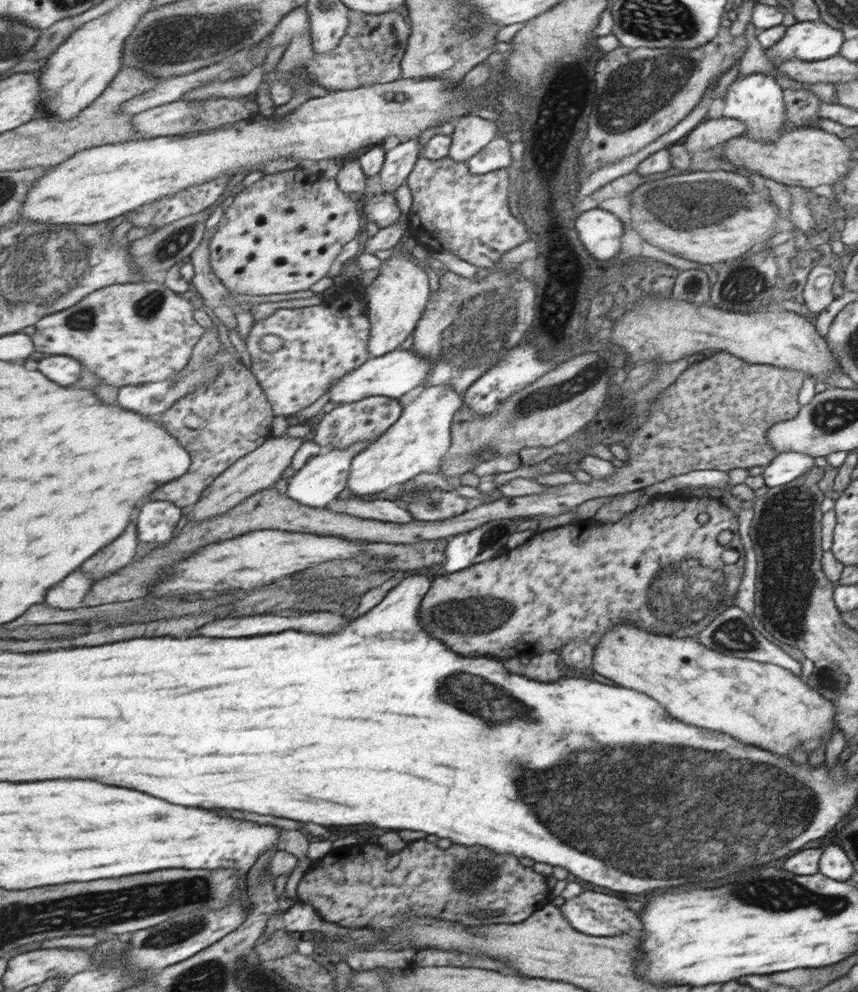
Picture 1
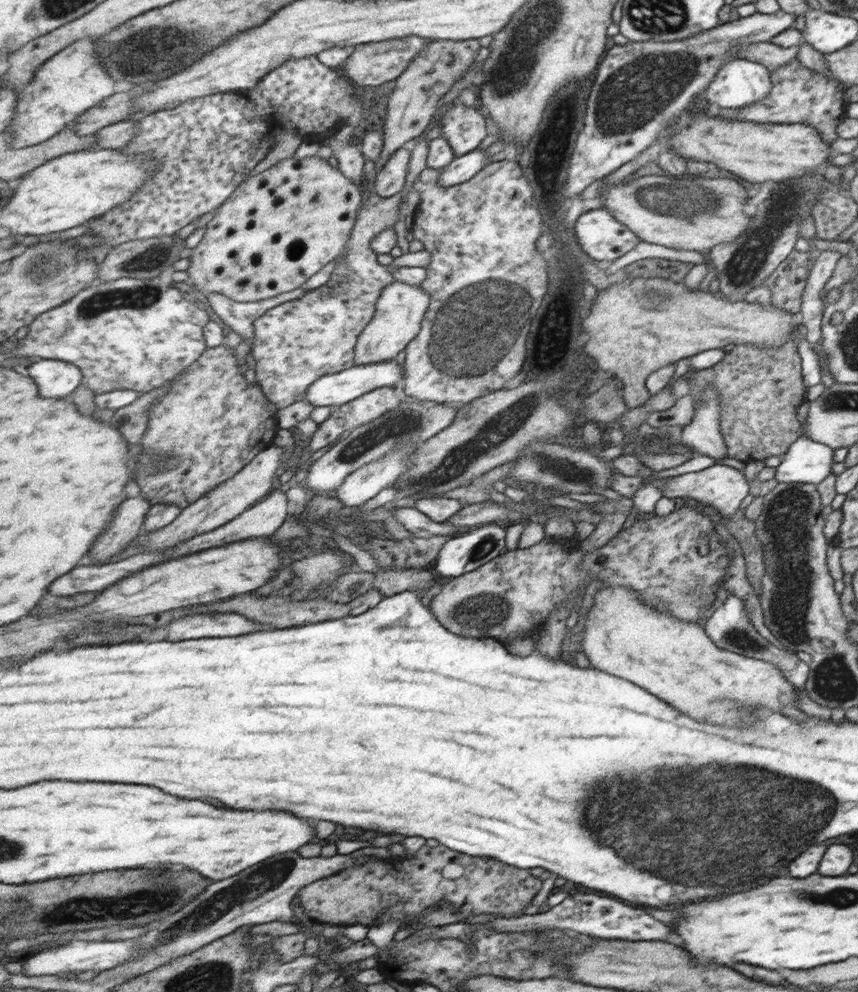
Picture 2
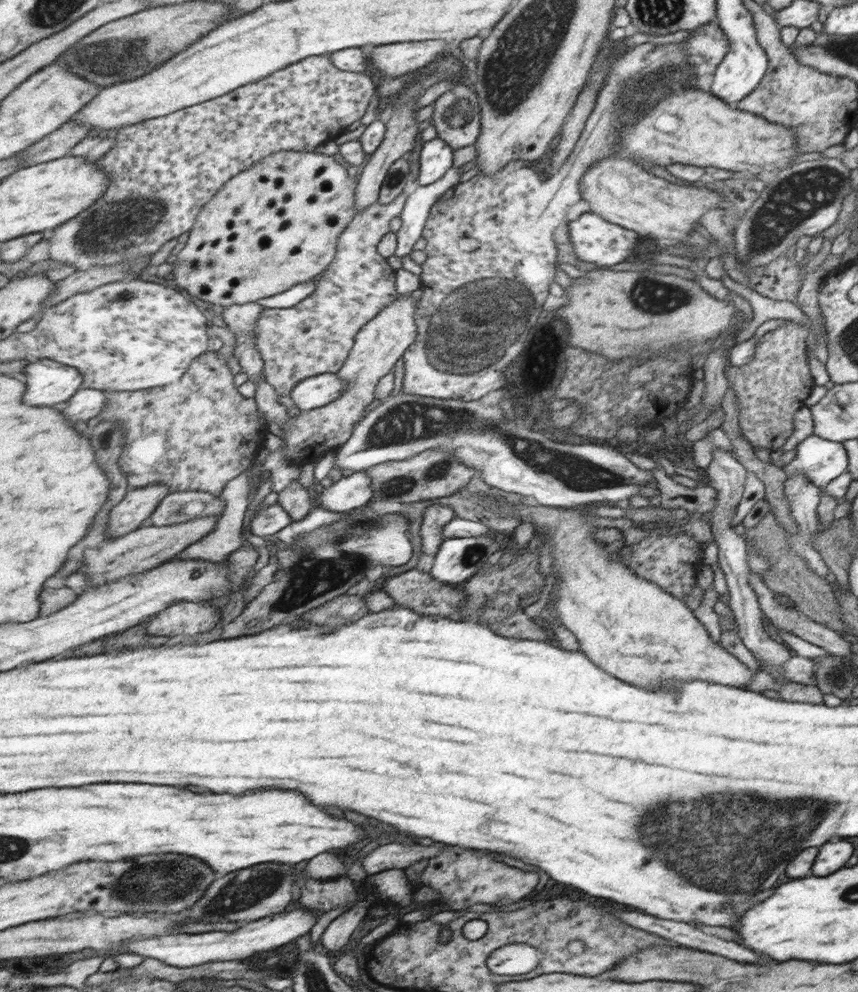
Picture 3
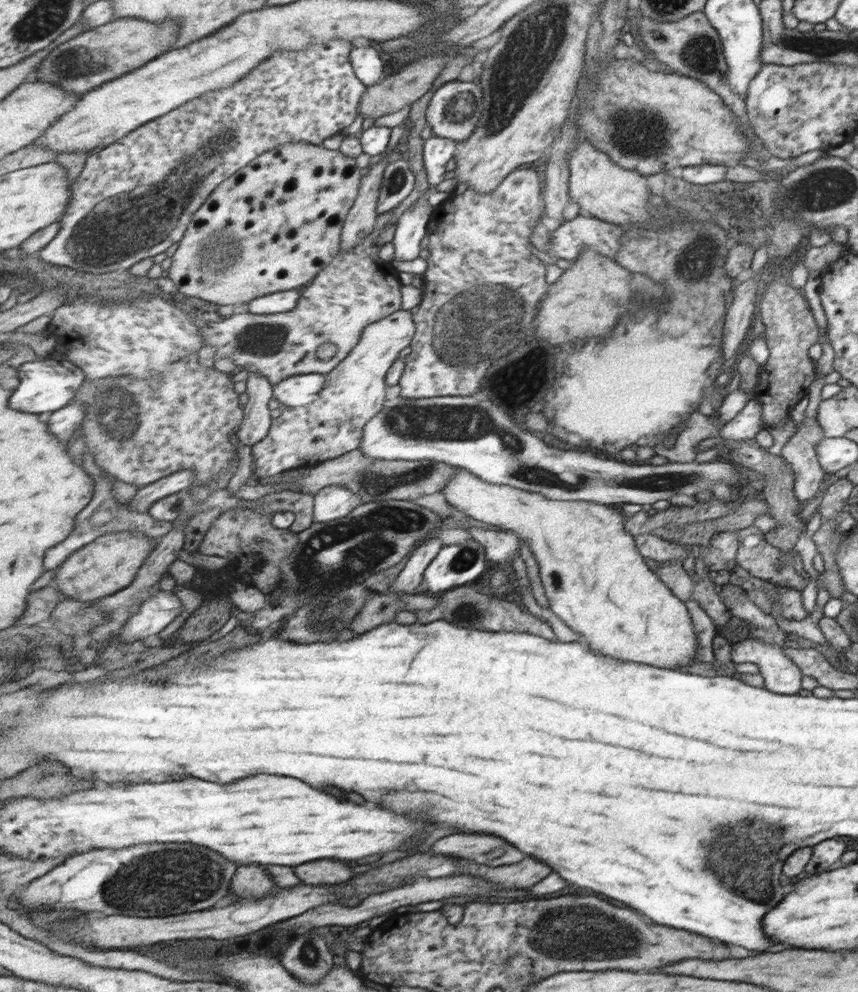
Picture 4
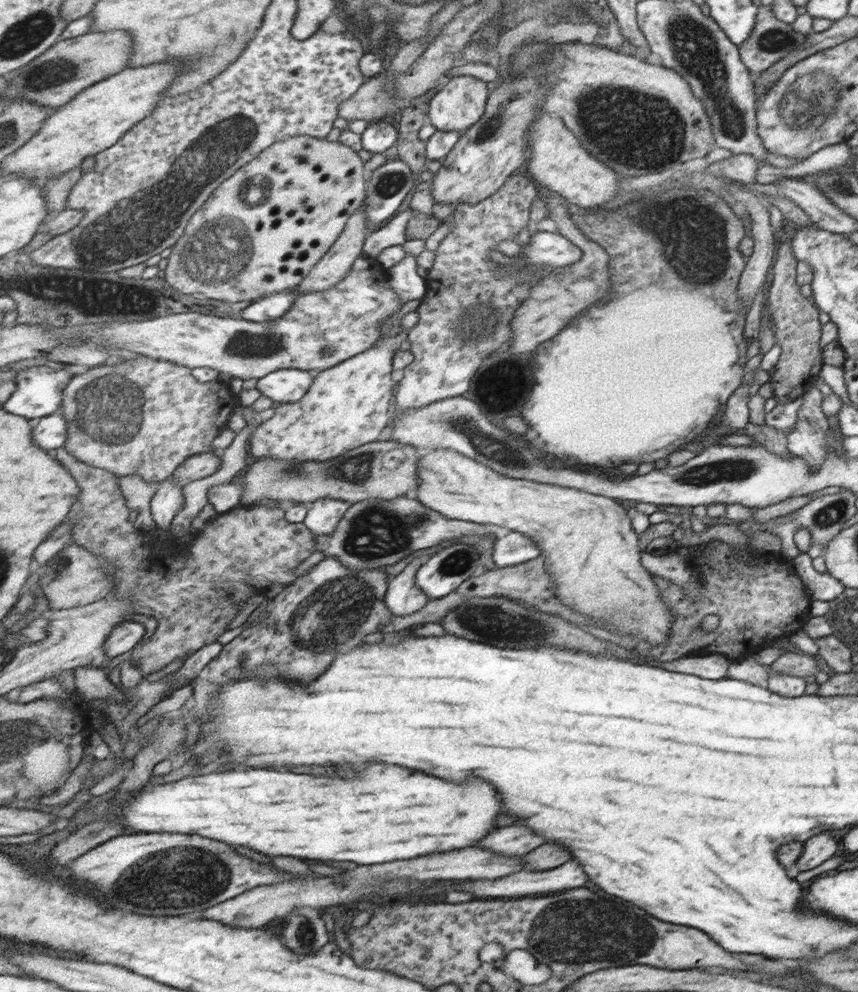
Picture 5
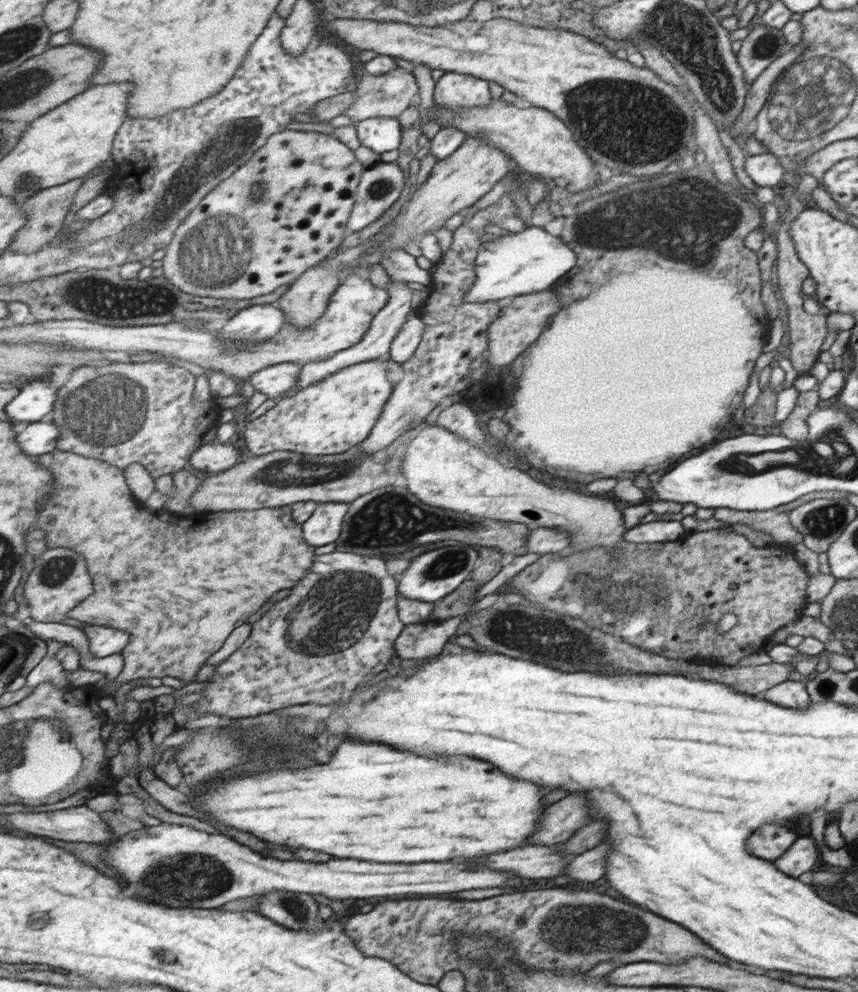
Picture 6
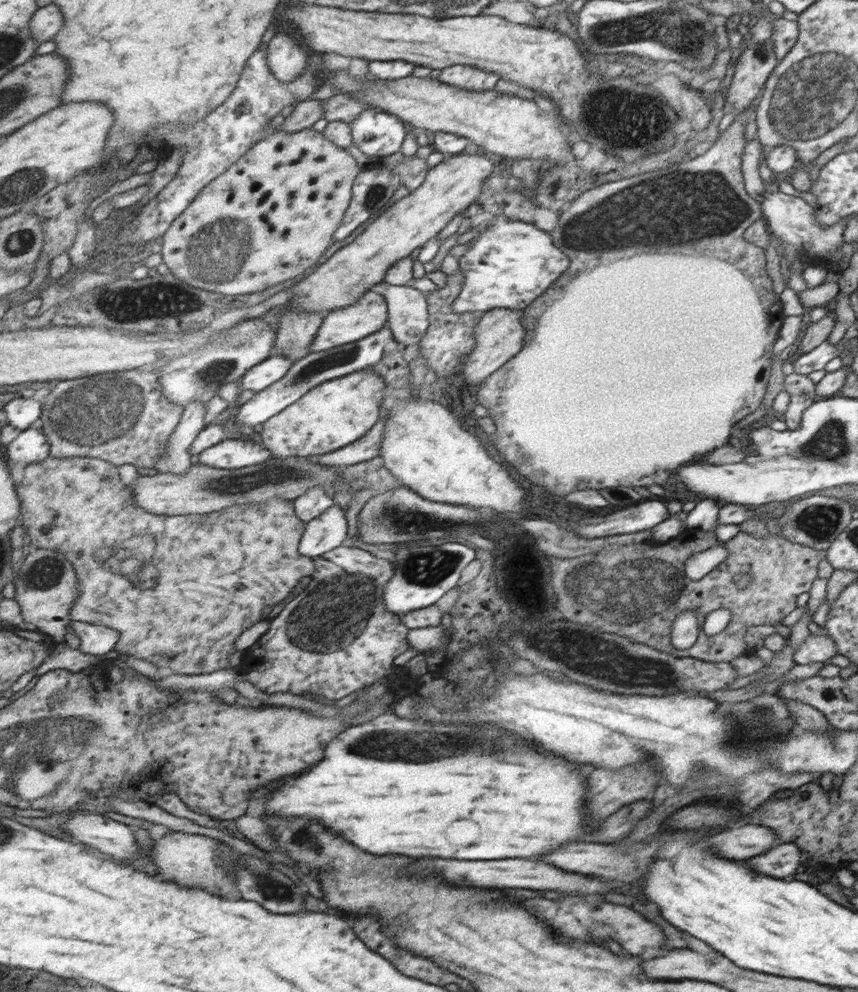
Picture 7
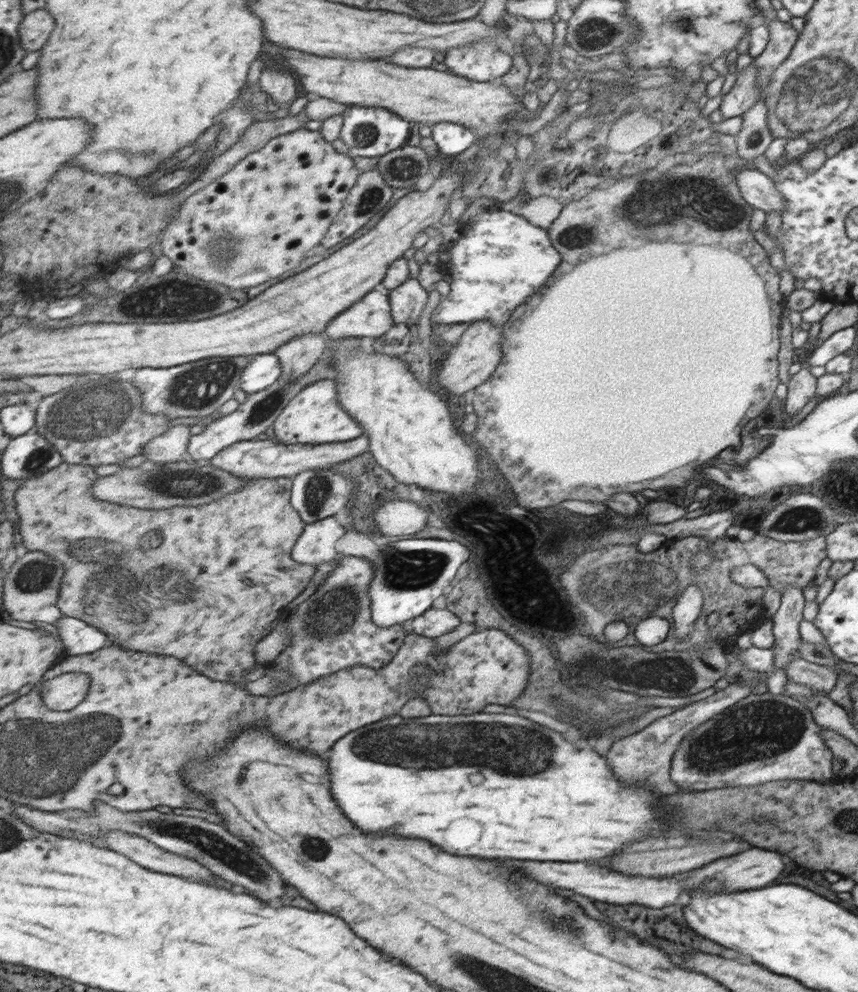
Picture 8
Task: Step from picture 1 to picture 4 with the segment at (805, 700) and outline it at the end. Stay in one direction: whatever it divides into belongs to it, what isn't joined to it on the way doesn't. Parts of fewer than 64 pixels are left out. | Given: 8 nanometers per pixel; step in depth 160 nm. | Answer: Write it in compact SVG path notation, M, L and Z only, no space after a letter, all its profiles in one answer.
M456 468L457 476L442 490L445 500L465 515L511 531L528 546L538 563L544 596L549 609L565 626L577 633L580 640L609 658L678 670L696 662L697 640L689 614L670 588L665 588L659 577L647 570L643 558L635 550L631 535L625 530L623 516L609 505L586 500L549 500L536 492L493 484L477 478L463 468Z

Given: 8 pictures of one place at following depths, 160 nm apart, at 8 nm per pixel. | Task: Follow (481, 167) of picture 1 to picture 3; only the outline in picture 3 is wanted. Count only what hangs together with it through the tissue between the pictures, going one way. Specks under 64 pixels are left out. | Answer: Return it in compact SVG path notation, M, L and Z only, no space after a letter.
M451 168L440 181L420 186L410 194L402 212L402 225L396 231L398 238L394 256L401 258L413 252L417 240L424 238L425 225L431 209L450 189L457 186L461 174L459 168Z

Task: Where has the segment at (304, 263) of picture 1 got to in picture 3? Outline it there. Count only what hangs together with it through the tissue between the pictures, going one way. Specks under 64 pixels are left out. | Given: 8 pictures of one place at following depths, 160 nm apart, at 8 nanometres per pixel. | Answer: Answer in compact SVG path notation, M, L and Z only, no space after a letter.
M281 151L279 153L269 155L257 165L249 170L241 172L236 177L229 180L228 185L217 194L213 201L205 205L197 219L196 225L190 230L188 240L185 246L177 254L177 262L175 262L173 274L176 284L193 296L193 299L228 307L231 305L244 305L247 303L258 302L262 298L269 298L277 294L284 293L286 290L300 285L304 282L313 282L319 278L321 274L329 269L329 266L336 261L338 248L340 246L340 236L345 229L352 224L358 210L357 202L357 182L358 178L349 176L349 170L339 164L333 156L325 156L325 154L315 154L312 151Z

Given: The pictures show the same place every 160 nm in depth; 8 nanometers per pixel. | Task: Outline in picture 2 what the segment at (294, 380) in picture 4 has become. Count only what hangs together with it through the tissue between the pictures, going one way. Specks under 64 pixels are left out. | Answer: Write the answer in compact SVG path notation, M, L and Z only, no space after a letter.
M395 359L368 365L353 365L347 370L327 374L323 378L317 379L317 382L314 382L309 387L305 401L307 400L309 404L315 407L328 406L332 409L337 409L377 388L397 386L399 382L405 381L405 375L404 365L399 364Z

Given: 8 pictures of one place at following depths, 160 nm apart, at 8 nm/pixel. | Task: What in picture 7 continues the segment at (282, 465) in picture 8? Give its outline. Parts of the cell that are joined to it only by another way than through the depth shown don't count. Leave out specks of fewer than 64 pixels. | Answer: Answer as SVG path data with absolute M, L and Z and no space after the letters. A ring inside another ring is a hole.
M383 414L380 421L359 441L335 452L317 456L316 463L330 467L353 466L377 458L382 452L388 418ZM225 439L197 456L200 464L213 468L235 470L239 467L268 464L276 458L262 443L253 440Z

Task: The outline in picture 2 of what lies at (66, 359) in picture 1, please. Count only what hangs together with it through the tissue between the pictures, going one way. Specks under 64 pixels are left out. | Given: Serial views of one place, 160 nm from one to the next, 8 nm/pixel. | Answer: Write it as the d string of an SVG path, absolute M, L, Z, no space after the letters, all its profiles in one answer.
M33 359L27 369L45 398L69 396L85 380L80 367L66 360Z

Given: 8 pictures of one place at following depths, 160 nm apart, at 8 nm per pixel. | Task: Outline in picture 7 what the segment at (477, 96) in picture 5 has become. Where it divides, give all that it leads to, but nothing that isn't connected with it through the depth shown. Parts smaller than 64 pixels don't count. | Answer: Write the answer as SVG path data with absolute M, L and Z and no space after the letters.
M454 64L449 68L445 67L438 78L463 90L491 90L500 75L479 70L475 66Z

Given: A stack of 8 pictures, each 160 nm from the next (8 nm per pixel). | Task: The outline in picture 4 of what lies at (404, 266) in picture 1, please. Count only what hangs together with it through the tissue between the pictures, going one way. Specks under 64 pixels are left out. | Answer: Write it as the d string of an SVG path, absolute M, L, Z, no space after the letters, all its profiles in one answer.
M404 308L393 312L383 320L377 320L377 322L365 326L359 344L353 348L344 361L340 362L335 370L325 374L327 380L317 402L309 407L285 407L281 414L272 421L269 434L261 442L252 446L252 455L256 466L254 472L260 480L263 482L269 477L274 477L281 472L286 473L291 469L313 467L323 461L343 456L351 450L360 448L368 422L385 408L385 402L388 401L387 378L389 369L399 360L401 350L405 350L407 346L412 346L416 330L414 314Z

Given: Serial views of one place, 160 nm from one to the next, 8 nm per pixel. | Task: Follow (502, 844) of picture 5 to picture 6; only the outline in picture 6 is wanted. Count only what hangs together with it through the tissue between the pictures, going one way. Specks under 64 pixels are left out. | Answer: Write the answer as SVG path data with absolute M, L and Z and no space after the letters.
M567 796L549 806L549 814L545 814L545 822L537 828L537 834L529 838L529 844L557 844L569 838L577 828L587 824L585 818L585 800L581 796Z

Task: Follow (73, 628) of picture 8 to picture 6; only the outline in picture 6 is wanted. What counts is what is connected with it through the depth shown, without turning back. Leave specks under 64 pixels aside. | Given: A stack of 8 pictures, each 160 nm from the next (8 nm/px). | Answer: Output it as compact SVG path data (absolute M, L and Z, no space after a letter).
M82 625L82 627L84 627L84 631L89 638L89 652L99 658L123 652L131 642L132 635L125 632L125 630L91 625Z

